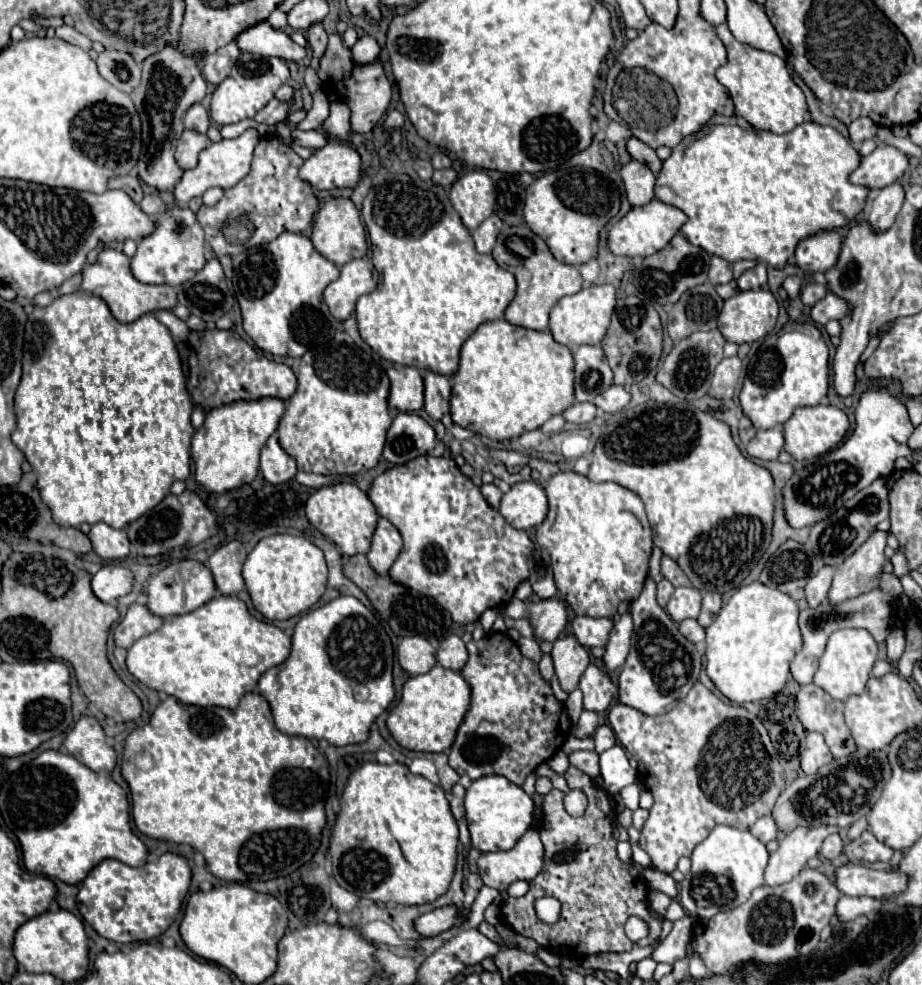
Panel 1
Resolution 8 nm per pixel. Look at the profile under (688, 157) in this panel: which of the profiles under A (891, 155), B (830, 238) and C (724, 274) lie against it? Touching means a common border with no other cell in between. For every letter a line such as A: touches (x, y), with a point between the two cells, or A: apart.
A: touches (856, 184)
B: touches (810, 235)
C: touches (722, 257)

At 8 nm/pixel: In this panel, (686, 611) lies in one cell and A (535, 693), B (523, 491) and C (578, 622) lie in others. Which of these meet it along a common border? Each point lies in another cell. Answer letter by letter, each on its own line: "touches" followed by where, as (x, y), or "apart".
A: apart
B: apart
C: apart

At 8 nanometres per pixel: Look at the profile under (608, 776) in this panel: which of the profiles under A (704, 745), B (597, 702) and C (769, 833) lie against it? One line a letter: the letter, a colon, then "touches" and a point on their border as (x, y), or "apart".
A: touches (623, 748)
B: apart
C: apart

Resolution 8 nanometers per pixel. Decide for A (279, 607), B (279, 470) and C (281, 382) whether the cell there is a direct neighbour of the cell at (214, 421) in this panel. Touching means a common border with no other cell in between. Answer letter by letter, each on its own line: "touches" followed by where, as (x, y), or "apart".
A: apart
B: touches (261, 449)
C: touches (247, 400)

